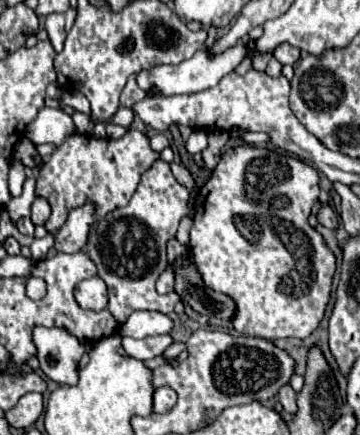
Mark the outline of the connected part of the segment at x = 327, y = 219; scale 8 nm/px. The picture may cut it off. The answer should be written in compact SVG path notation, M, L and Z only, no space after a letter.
M321 206L321 208L317 210L317 218L319 218L319 222L321 222L323 226L327 226L327 228L337 228L337 216L335 216L333 208Z

